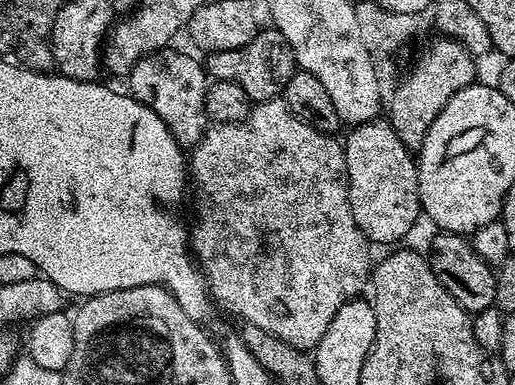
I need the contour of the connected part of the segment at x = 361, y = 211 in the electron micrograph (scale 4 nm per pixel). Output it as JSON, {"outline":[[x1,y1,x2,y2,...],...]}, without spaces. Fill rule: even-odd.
{"outline":[[376,120,354,127,343,142,347,165,347,195,353,220,368,243,399,242,421,218,419,205,419,168,390,122]]}

